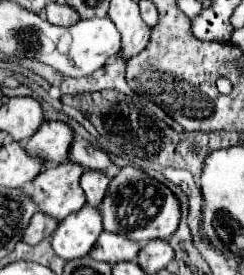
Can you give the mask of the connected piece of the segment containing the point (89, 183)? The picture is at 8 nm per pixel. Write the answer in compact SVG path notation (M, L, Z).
M87 170L81 178L81 186L87 196L87 204L97 208L97 204L101 204L101 200L105 198L105 190L109 188L109 178L105 176L105 172Z

